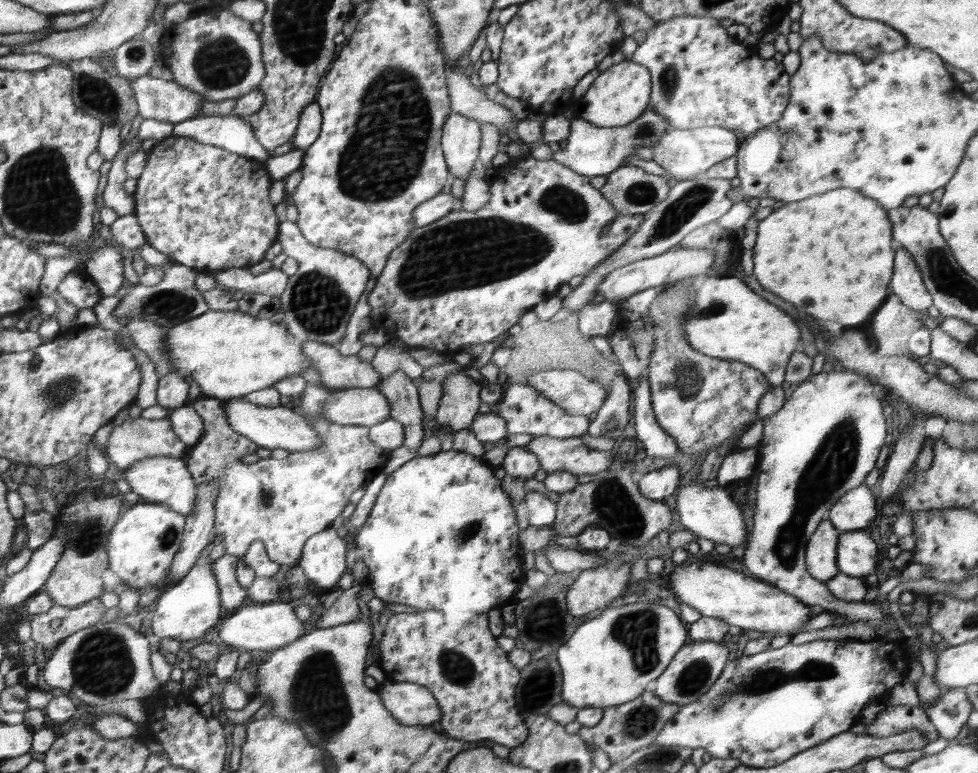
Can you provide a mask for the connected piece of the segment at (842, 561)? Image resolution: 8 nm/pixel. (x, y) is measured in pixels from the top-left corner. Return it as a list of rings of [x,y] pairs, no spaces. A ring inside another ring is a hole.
[[[847,530],[839,533],[839,572],[865,579],[878,566],[878,546],[868,530]]]

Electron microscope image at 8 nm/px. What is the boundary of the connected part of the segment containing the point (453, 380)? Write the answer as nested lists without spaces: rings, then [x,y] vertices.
[[[456,370],[442,384],[442,399],[435,414],[436,422],[454,431],[470,428],[483,401],[483,383]]]

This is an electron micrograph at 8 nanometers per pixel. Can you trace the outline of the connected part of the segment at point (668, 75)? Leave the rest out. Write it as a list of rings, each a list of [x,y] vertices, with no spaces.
[[[692,15],[657,21],[657,25],[647,31],[644,42],[638,45],[630,60],[647,66],[651,71],[650,106],[669,122],[672,129],[720,126],[750,138],[758,130],[778,122],[791,98],[791,75],[782,68],[782,64],[750,56],[744,46],[726,34],[718,24],[718,18]]]

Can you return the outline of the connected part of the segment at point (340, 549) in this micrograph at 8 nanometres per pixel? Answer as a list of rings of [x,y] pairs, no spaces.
[[[336,528],[323,530],[322,533],[316,533],[316,538],[304,545],[304,562],[299,562],[306,578],[313,581],[318,587],[333,590],[337,587],[340,577],[346,573],[346,552],[347,545],[344,538],[336,533]]]

